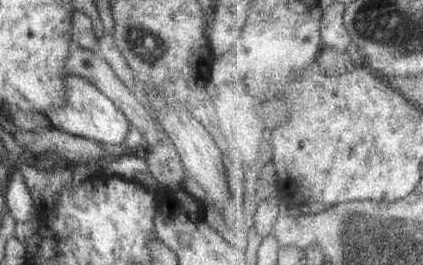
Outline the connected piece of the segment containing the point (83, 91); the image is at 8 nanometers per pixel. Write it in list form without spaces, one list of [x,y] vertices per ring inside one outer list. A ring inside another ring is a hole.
[[[71,75],[66,78],[66,100],[64,105],[52,109],[47,113],[47,118],[51,121],[51,127],[65,131],[77,137],[85,139],[95,139],[102,143],[111,145],[122,145],[125,136],[131,129],[131,123],[126,115],[107,97],[93,82],[86,77]]]

